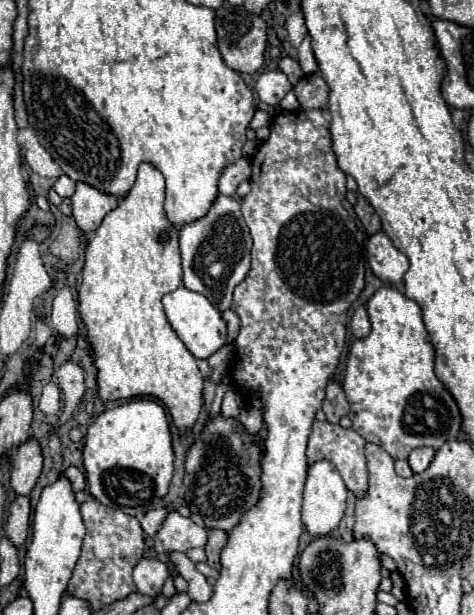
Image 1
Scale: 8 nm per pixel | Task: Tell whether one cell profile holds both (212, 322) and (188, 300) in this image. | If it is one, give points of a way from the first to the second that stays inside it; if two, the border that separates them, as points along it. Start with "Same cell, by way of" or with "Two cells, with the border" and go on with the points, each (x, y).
Same cell, by way of (203, 329)

